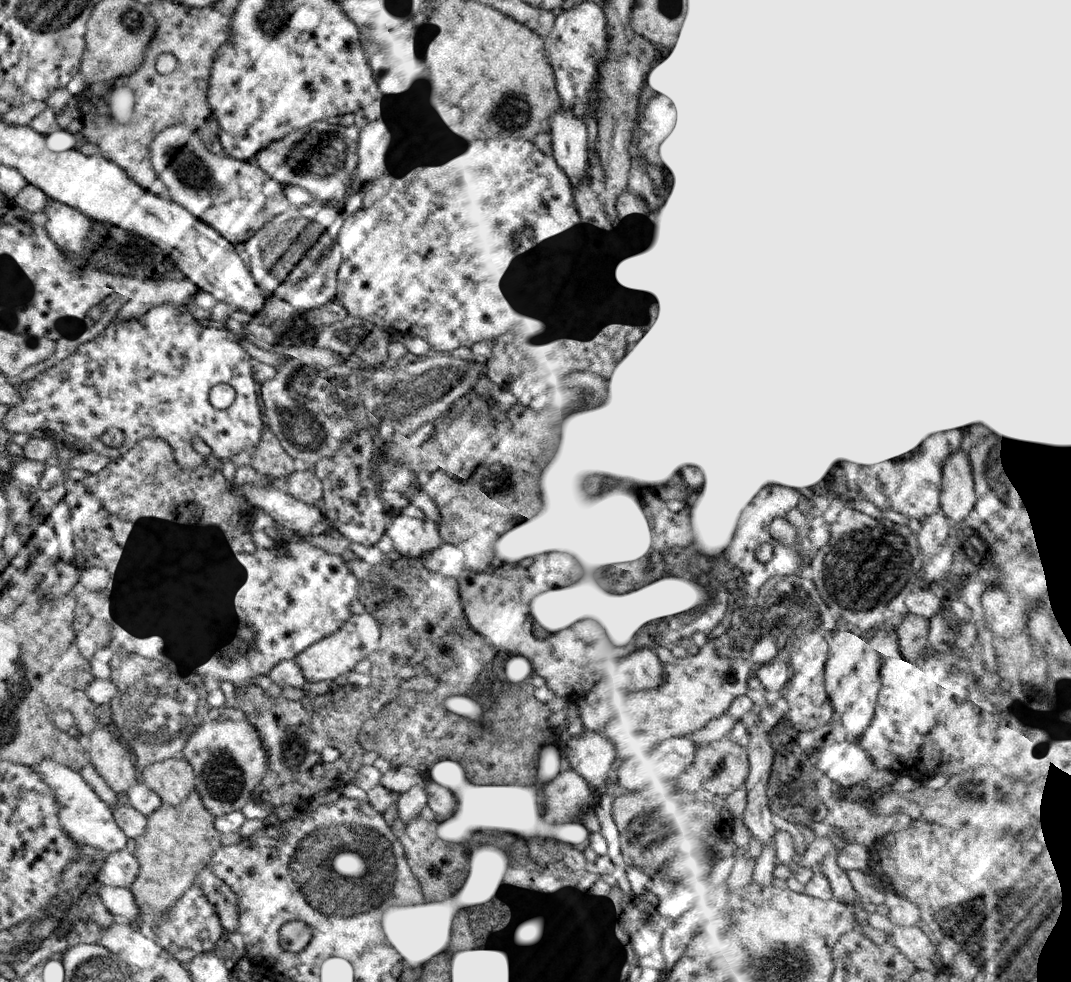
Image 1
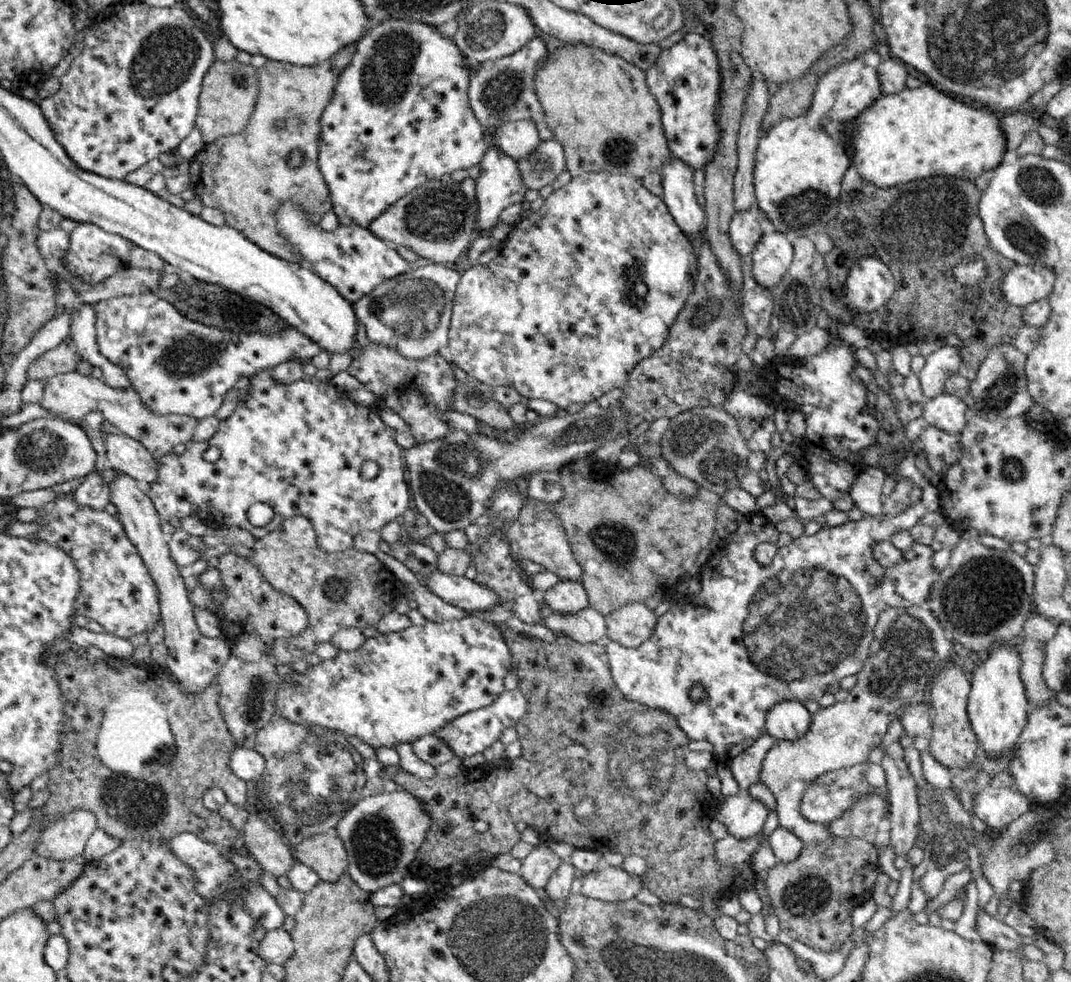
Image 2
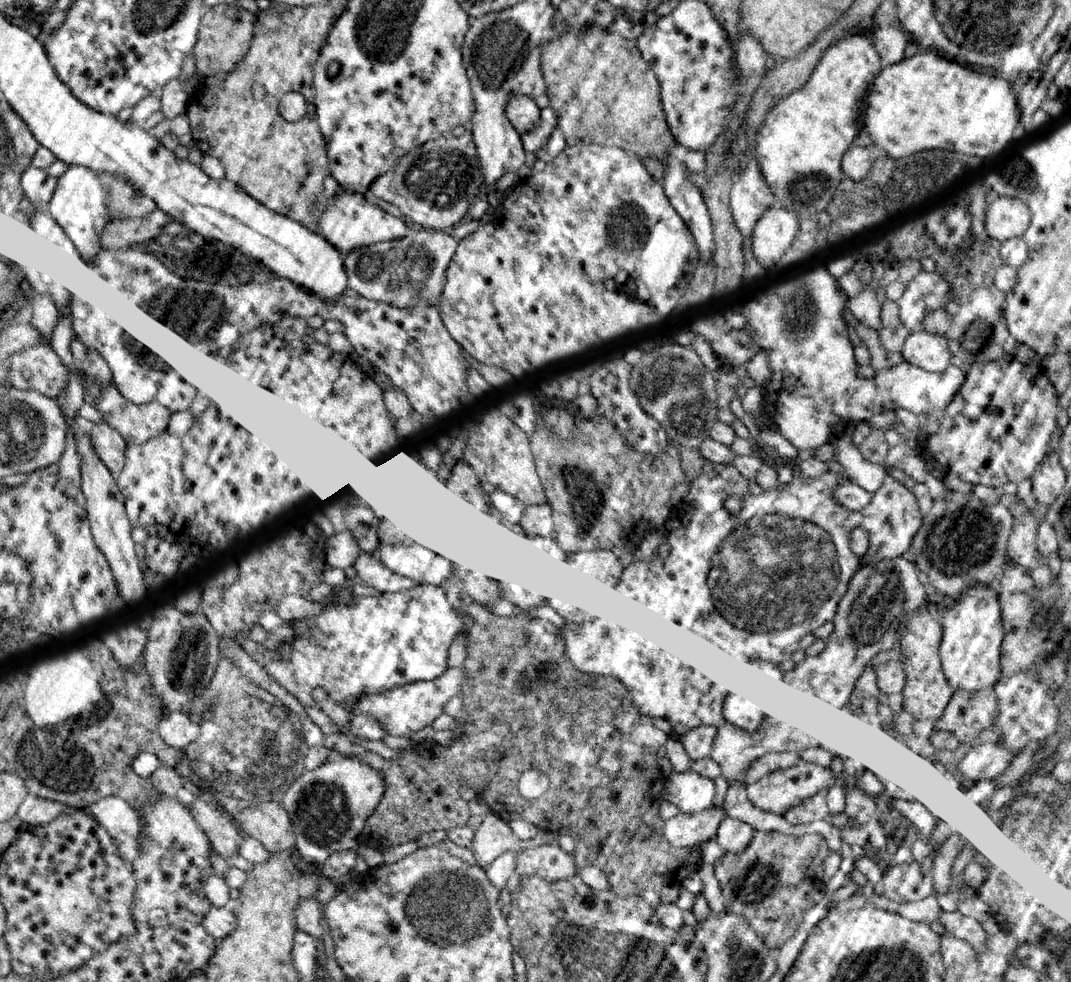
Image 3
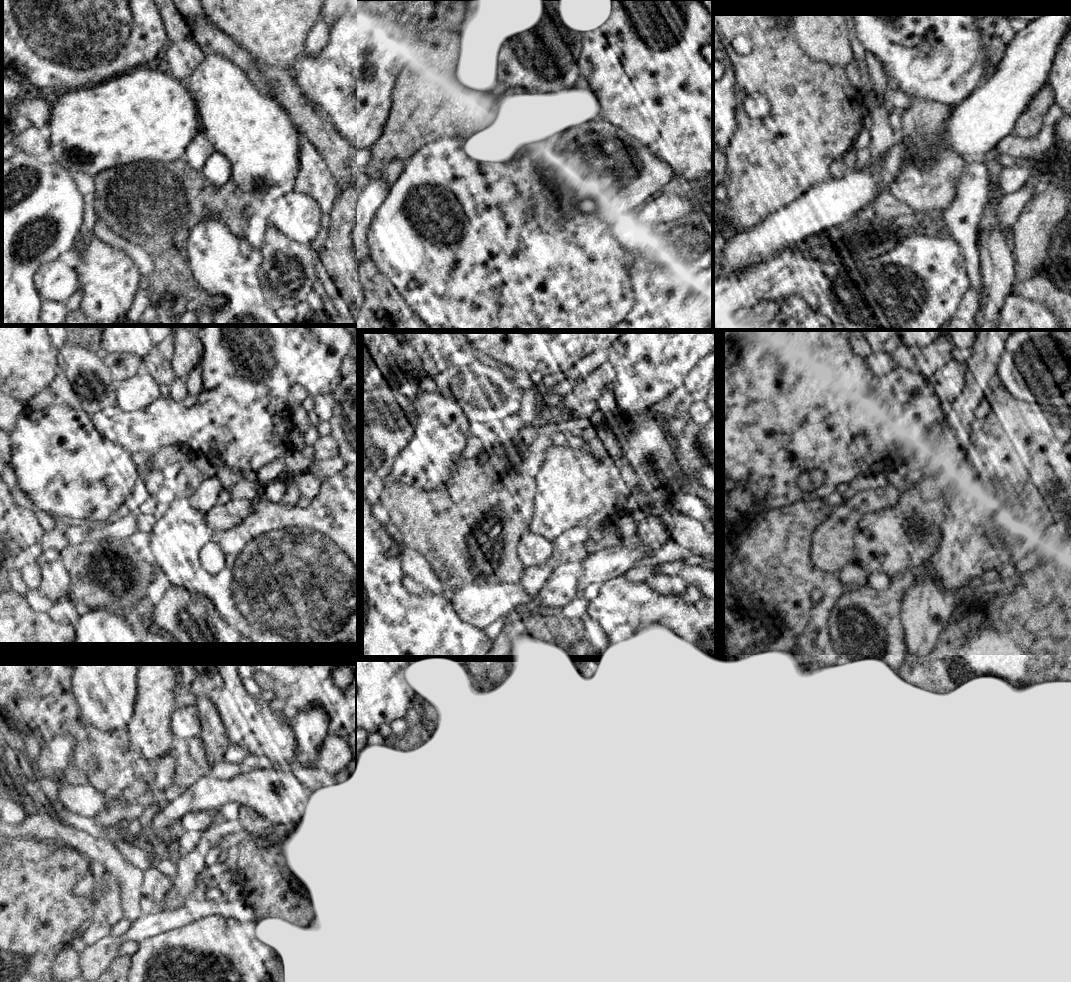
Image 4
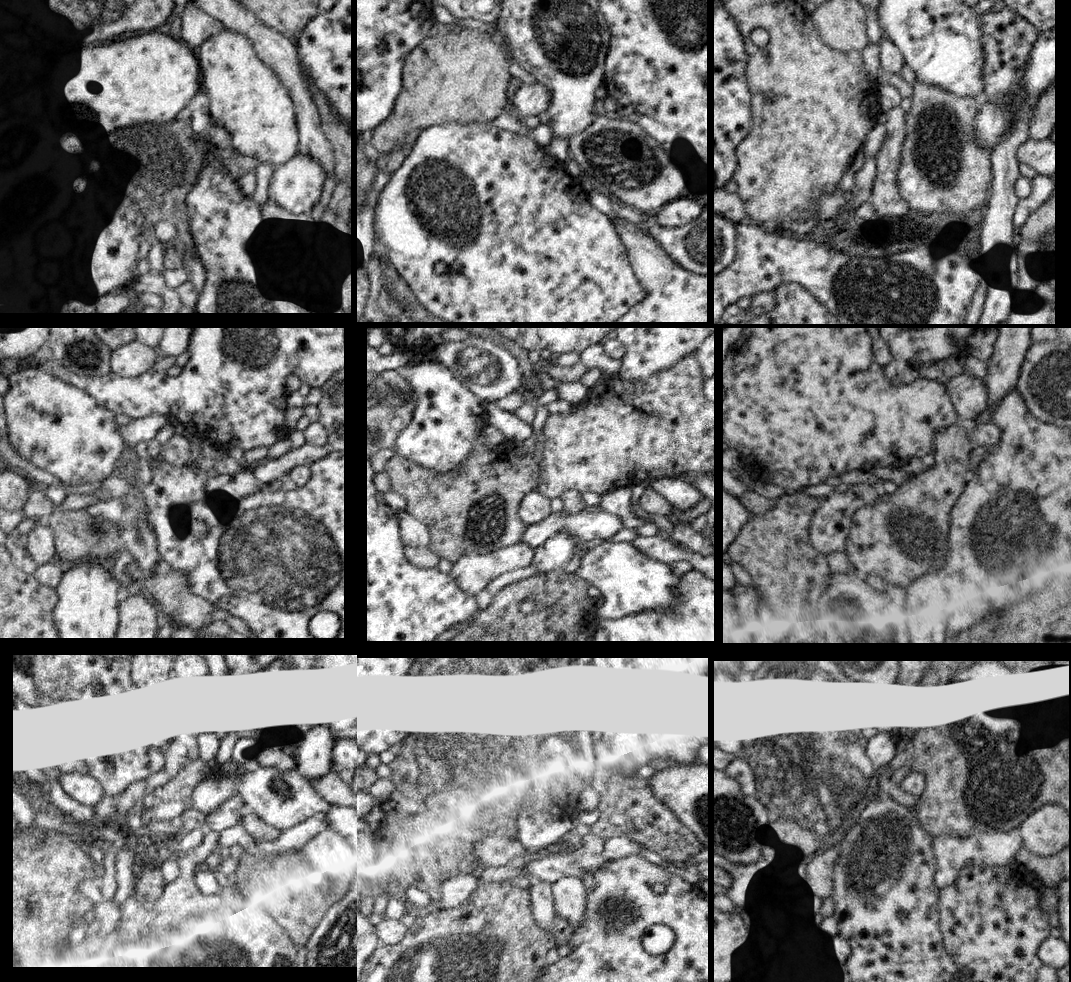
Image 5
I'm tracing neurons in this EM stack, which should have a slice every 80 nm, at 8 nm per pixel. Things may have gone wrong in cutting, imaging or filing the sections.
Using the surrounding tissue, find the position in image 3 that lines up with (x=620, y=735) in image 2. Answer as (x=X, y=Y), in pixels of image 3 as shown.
(x=570, y=710)

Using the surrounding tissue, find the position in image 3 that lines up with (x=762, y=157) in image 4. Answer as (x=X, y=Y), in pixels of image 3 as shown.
(x=290, y=161)

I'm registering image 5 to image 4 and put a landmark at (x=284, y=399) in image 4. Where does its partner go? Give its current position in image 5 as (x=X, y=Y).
(x=277, y=381)

